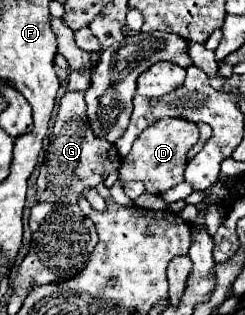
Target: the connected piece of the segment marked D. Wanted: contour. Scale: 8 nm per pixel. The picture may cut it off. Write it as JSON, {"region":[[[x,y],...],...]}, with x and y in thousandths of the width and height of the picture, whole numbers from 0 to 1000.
{"region":[[[673,371],[600,403],[551,448],[535,486],[510,498],[510,517],[494,524],[486,568],[494,575],[584,575],[600,613],[657,619],[682,600],[731,587],[755,575],[755,524],[763,524],[763,486],[771,473],[812,448],[812,410],[796,390],[763,378],[722,371]]]}

